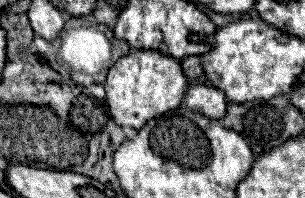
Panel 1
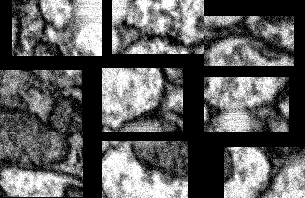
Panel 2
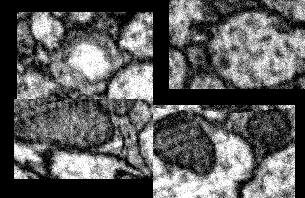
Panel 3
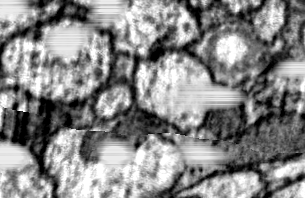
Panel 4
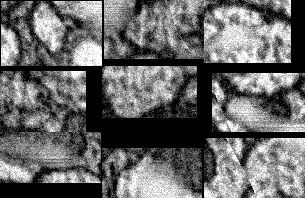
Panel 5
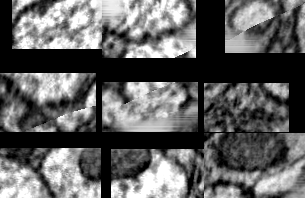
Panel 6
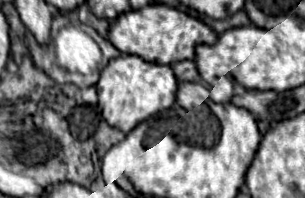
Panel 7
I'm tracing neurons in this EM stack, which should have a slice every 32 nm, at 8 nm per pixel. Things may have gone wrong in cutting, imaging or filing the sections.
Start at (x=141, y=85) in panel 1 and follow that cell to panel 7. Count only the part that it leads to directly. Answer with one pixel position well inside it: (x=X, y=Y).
(x=130, y=87)

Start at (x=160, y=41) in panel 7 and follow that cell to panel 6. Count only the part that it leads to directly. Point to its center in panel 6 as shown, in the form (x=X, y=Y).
(x=141, y=6)

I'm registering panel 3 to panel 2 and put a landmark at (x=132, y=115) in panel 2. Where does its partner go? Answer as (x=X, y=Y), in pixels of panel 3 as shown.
(x=156, y=118)

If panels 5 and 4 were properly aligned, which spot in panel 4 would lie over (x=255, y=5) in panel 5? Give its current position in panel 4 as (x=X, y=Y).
(x=45, y=19)

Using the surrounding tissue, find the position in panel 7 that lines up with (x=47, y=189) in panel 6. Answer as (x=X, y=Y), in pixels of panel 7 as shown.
(x=254, y=160)

